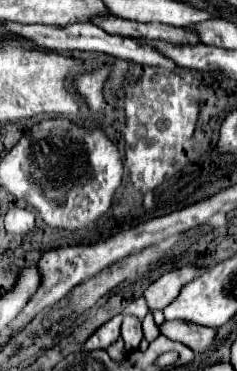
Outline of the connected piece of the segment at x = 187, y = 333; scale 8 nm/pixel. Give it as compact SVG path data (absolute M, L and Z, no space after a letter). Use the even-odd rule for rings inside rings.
M165 321L163 325L159 325L159 333L171 341L179 341L191 347L193 351L205 351L215 339L213 329L187 321Z

